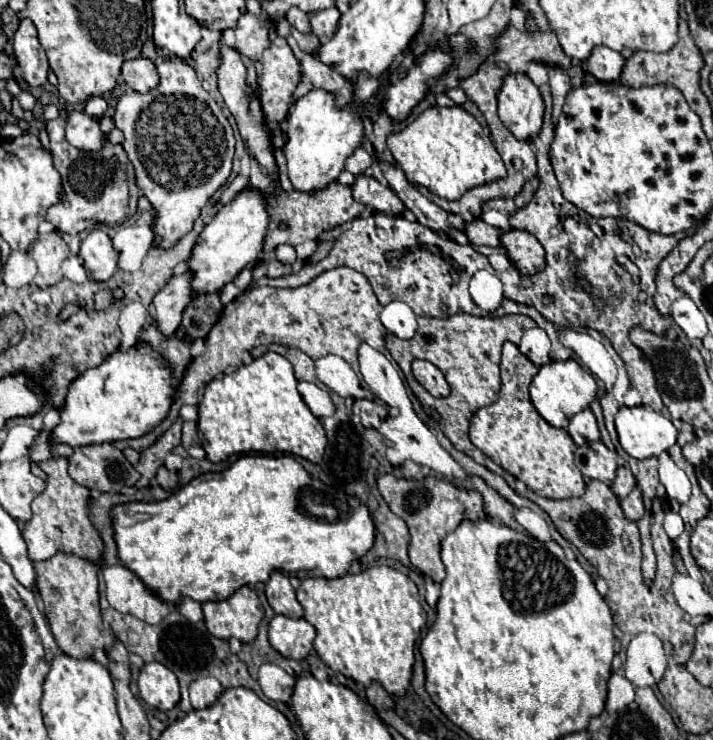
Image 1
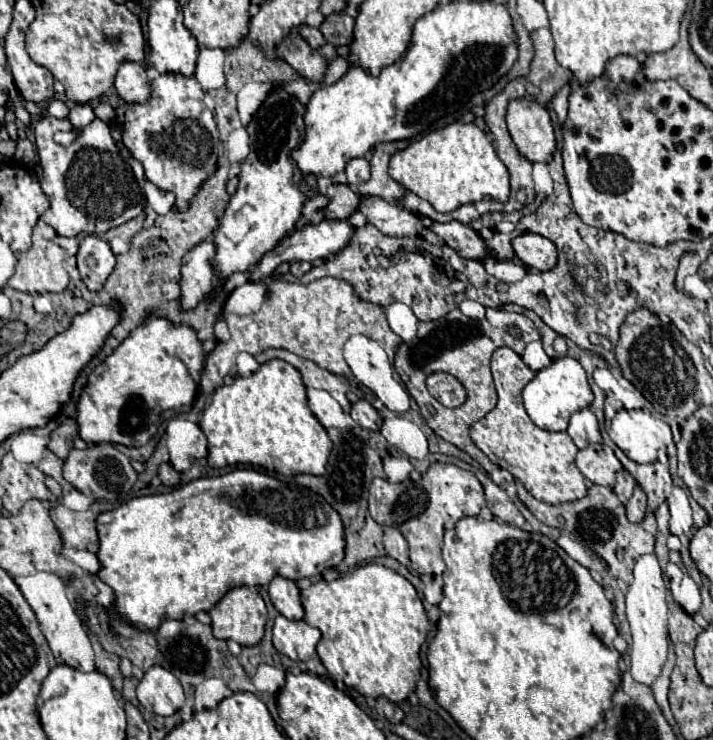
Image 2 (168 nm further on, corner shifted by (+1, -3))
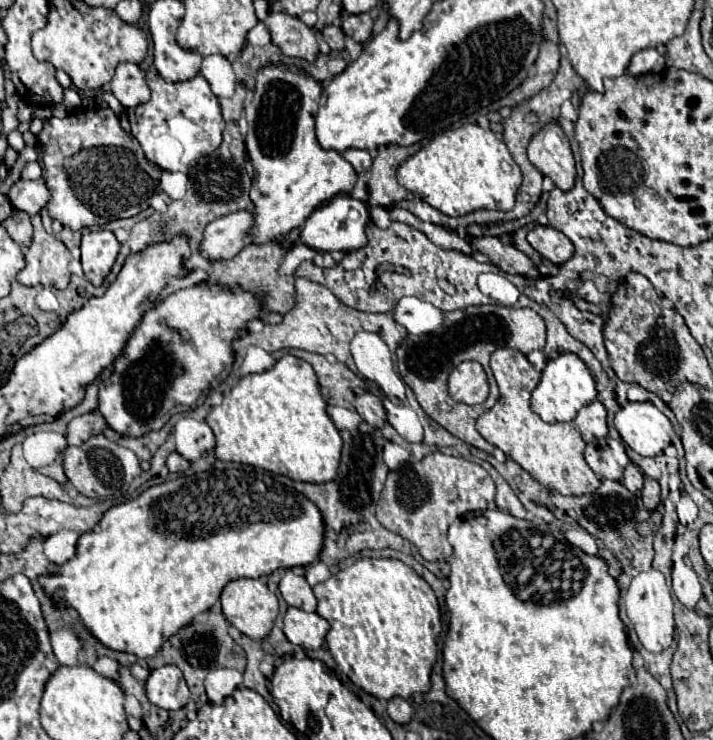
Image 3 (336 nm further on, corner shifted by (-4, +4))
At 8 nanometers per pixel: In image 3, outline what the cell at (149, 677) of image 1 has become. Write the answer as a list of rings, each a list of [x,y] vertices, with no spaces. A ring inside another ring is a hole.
[[[163,665],[151,671],[145,683],[147,699],[161,709],[181,709],[189,701],[189,689],[179,667]]]

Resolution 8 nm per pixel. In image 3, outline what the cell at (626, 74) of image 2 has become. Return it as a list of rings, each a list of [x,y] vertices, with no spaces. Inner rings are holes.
[[[643,49],[635,53],[629,61],[631,75],[645,75],[645,73],[661,73],[665,69],[665,57],[657,49]]]

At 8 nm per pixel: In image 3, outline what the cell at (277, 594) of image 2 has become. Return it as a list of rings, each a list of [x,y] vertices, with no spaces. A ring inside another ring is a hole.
[[[285,571],[283,579],[279,581],[279,591],[283,595],[283,599],[287,601],[287,605],[303,609],[303,611],[315,611],[317,607],[317,599],[307,583],[307,579],[299,573],[293,571]]]

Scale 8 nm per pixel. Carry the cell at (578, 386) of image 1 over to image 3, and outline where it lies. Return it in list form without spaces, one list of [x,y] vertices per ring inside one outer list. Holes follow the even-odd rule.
[[[561,353],[557,359],[547,361],[541,381],[531,393],[531,409],[547,423],[563,423],[563,421],[573,421],[577,411],[591,401],[595,401],[597,389],[595,389],[595,379],[587,365],[575,355],[575,353]]]

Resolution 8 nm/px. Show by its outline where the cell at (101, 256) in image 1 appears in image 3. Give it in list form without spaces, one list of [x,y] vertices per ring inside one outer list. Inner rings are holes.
[[[107,229],[101,231],[85,231],[81,239],[81,263],[85,277],[99,287],[105,277],[109,275],[117,253],[121,249],[121,243],[115,239],[115,235]]]

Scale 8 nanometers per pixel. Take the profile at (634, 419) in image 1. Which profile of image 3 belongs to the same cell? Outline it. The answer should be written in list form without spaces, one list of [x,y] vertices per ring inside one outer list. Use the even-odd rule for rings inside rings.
[[[627,403],[615,413],[615,429],[643,457],[659,455],[673,439],[671,421],[651,403]]]

